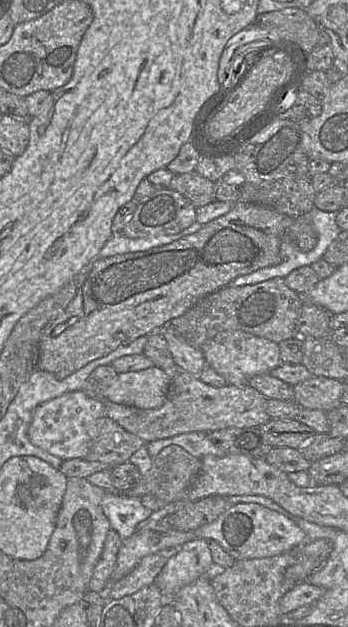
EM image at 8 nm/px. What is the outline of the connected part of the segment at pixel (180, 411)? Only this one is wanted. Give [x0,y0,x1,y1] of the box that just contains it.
[104,371,271,441]

